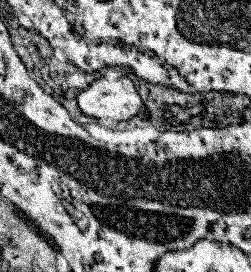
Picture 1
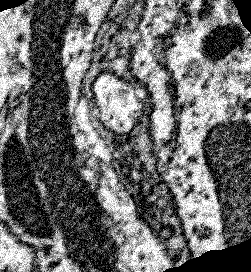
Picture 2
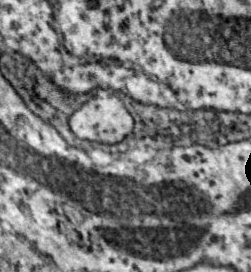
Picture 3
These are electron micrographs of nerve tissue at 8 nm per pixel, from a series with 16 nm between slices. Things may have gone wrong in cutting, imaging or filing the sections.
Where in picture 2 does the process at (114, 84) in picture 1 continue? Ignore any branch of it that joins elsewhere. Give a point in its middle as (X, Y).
(120, 110)

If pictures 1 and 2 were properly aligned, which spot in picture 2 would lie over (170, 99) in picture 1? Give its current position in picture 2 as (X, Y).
(144, 156)

